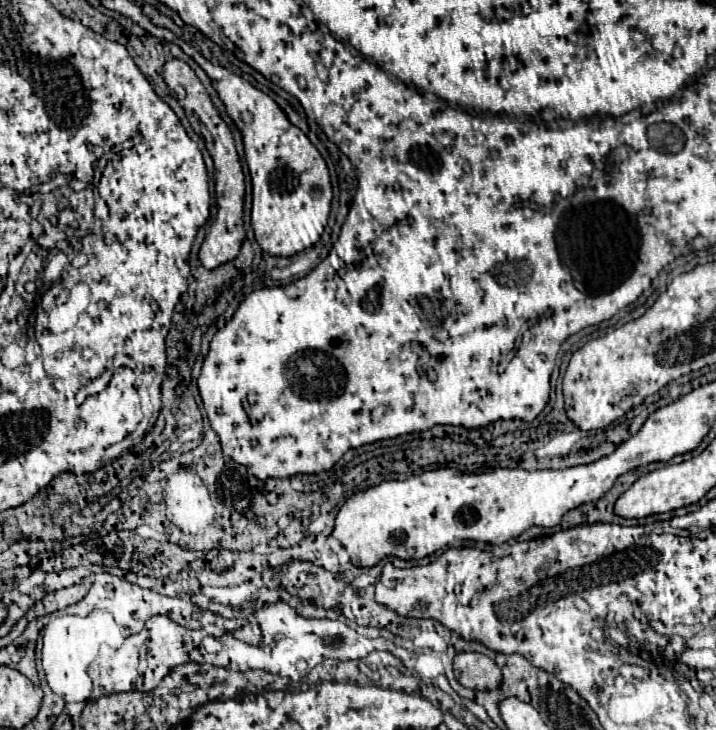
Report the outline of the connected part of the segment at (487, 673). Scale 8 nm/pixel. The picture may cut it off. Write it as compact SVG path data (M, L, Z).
M458 653L454 659L454 673L462 687L474 691L498 689L502 683L498 665L480 653Z

